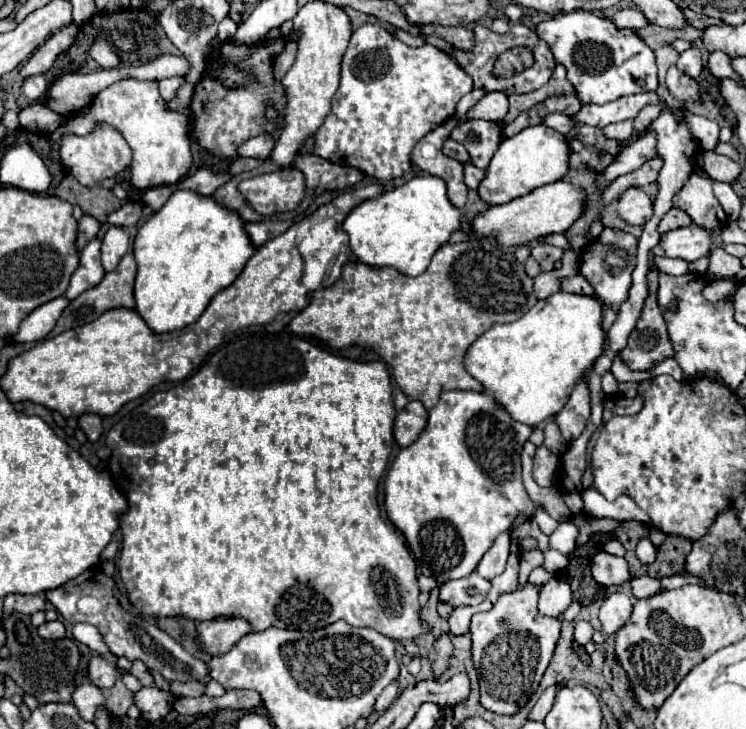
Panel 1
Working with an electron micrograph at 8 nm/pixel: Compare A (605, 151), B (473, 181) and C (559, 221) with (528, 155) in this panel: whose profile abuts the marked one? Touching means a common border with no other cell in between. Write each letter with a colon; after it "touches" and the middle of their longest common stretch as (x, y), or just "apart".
A: touches (569, 150)
B: touches (482, 179)
C: touches (526, 193)

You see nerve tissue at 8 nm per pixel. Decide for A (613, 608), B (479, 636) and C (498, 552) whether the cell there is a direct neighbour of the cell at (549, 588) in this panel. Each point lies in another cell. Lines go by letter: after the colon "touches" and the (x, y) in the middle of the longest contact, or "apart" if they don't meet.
A: apart
B: touches (538, 608)
C: apart

